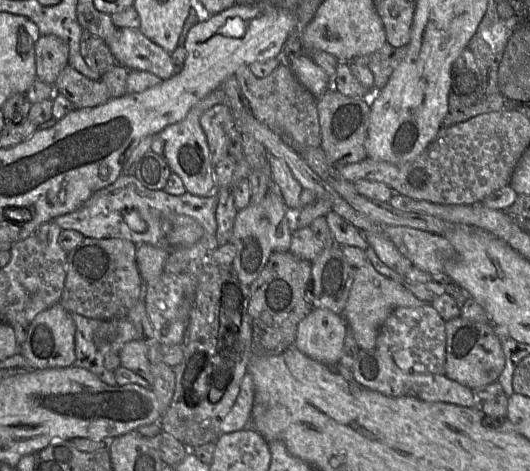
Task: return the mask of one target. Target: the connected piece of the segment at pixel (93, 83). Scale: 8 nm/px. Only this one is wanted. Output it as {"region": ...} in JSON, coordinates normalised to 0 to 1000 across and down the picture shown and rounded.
{"region":[[[126,138],[102,176],[104,195],[125,206],[142,227],[172,229],[202,217],[209,202],[192,170],[174,170]]]}

